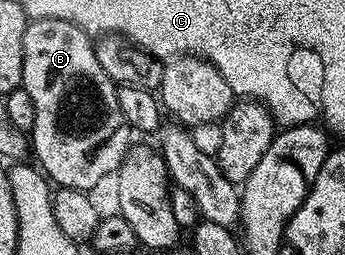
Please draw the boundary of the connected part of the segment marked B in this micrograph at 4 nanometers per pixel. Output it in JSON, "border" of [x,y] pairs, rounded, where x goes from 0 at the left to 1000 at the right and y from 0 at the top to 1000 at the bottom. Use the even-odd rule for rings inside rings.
{"border":[[[133,67],[116,82],[93,78],[72,122],[72,153],[67,157],[67,329],[61,337],[72,357],[84,357],[84,373],[96,384],[96,420],[107,420],[107,467],[96,478],[96,498],[84,525],[84,569],[96,588],[99,627],[107,635],[110,659],[162,729],[188,741],[235,741],[255,749],[275,718],[319,678],[339,678],[345,647],[365,612],[374,573],[383,565],[386,510],[368,486],[362,451],[351,451],[351,404],[339,404],[339,333],[322,314],[316,294],[304,294],[304,263],[293,263],[293,247],[281,247],[281,216],[275,212],[275,180],[267,149],[235,106],[223,106],[212,90],[200,90],[188,75],[154,75]]]}

